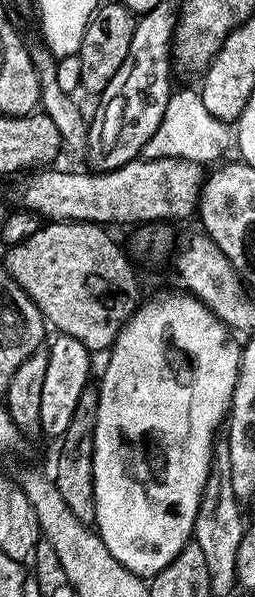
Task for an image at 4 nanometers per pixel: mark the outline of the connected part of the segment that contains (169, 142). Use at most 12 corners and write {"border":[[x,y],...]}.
{"border":[[171,91],[141,159],[210,166],[231,151],[231,125],[201,91]]}

